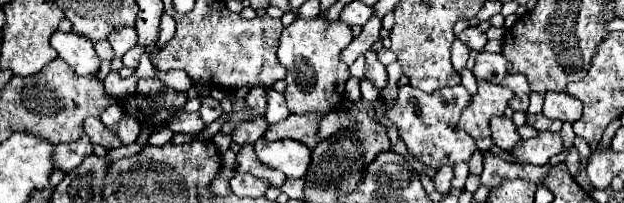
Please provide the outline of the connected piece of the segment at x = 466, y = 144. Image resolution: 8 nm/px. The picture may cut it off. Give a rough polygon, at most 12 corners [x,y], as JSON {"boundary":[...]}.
{"boundary":[[463,85],[399,87],[385,117],[407,153],[439,169],[469,161]]}

